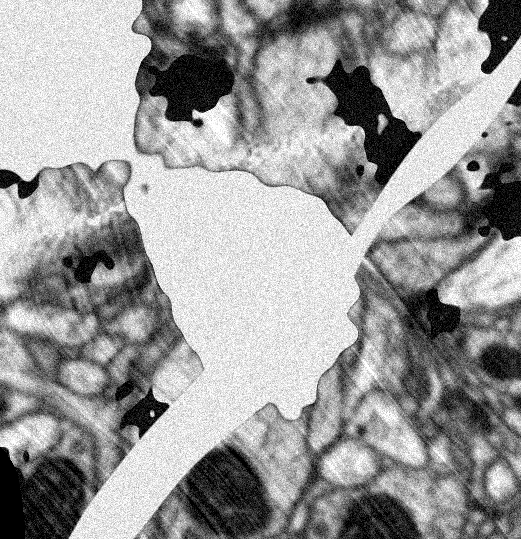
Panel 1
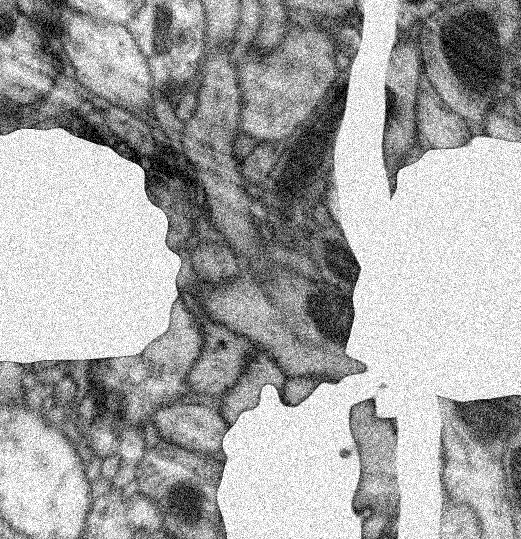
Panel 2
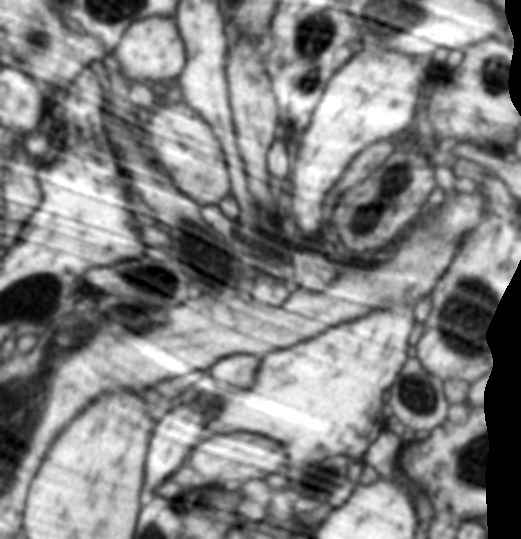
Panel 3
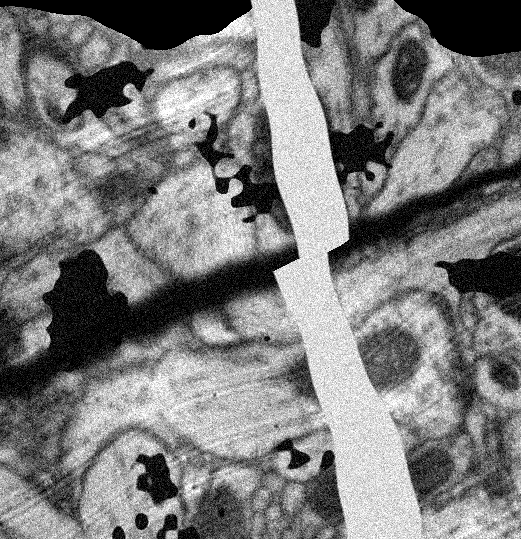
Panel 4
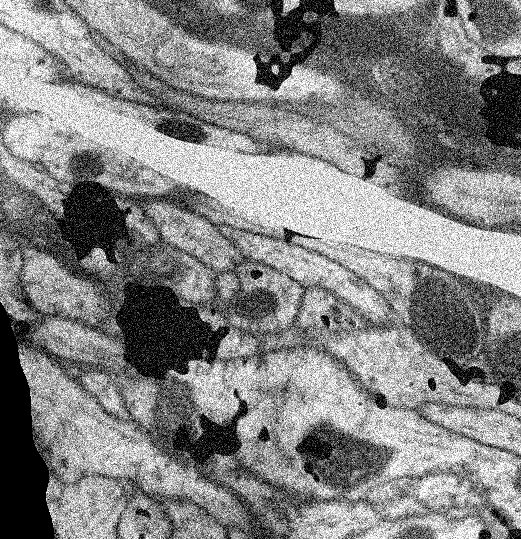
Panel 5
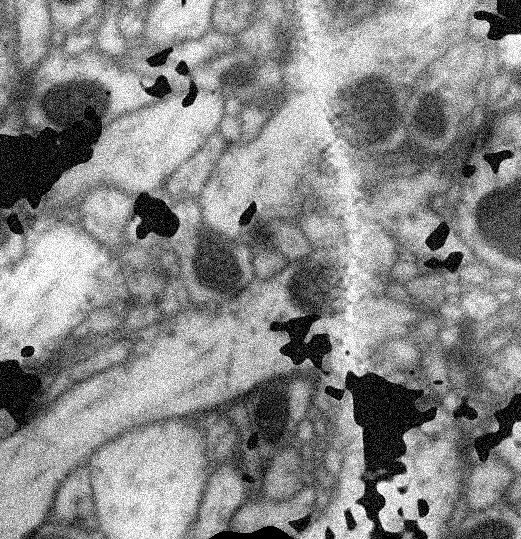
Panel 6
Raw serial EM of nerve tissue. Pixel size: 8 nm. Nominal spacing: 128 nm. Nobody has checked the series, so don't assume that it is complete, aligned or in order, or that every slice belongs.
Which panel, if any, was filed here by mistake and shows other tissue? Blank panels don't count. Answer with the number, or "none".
5

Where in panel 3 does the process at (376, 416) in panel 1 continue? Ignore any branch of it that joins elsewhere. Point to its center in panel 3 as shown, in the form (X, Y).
(235, 371)

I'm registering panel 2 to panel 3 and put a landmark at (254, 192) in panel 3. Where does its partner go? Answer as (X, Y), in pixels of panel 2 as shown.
(219, 131)

